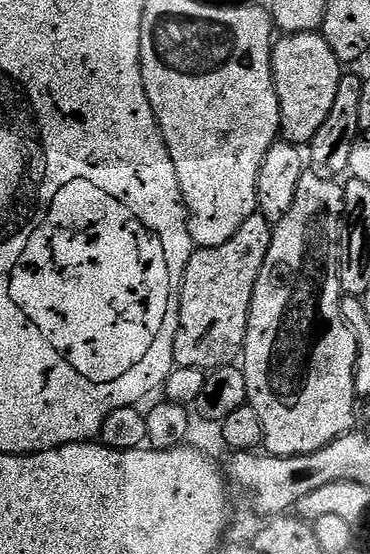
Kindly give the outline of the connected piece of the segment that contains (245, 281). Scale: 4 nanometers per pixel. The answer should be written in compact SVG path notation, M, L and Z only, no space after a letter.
M256 213L236 229L236 233L219 247L200 247L191 254L182 278L180 309L178 310L178 332L174 338L174 362L179 367L213 369L233 364L241 356L246 340L248 317L252 305L252 293L256 289L256 277L268 257L268 245L272 245L274 232L271 220Z

